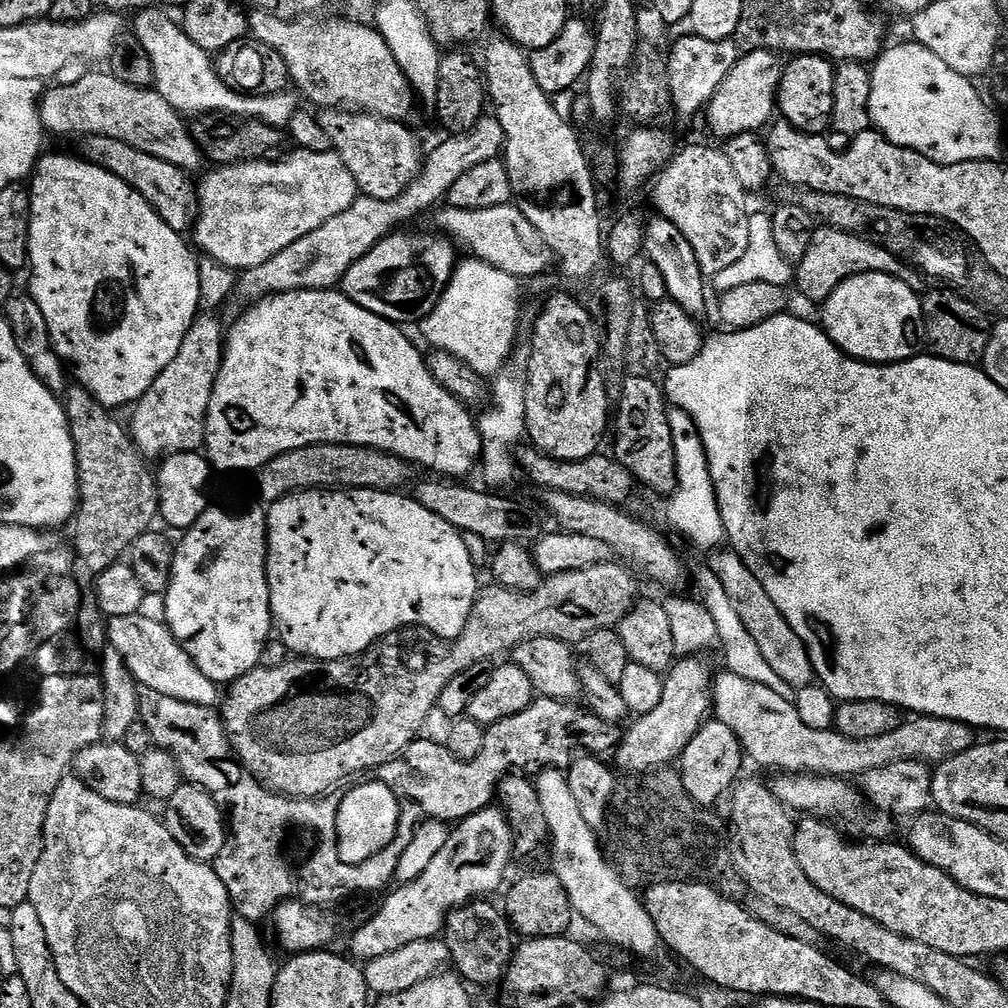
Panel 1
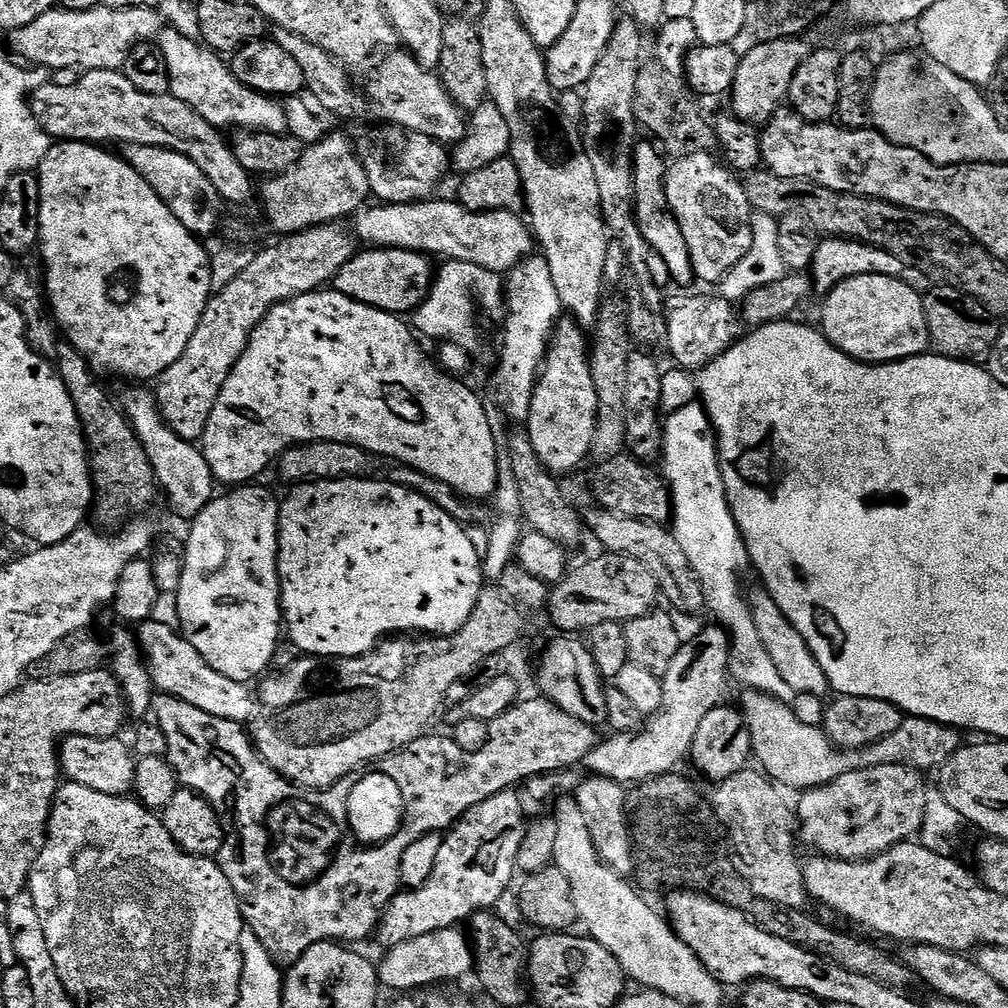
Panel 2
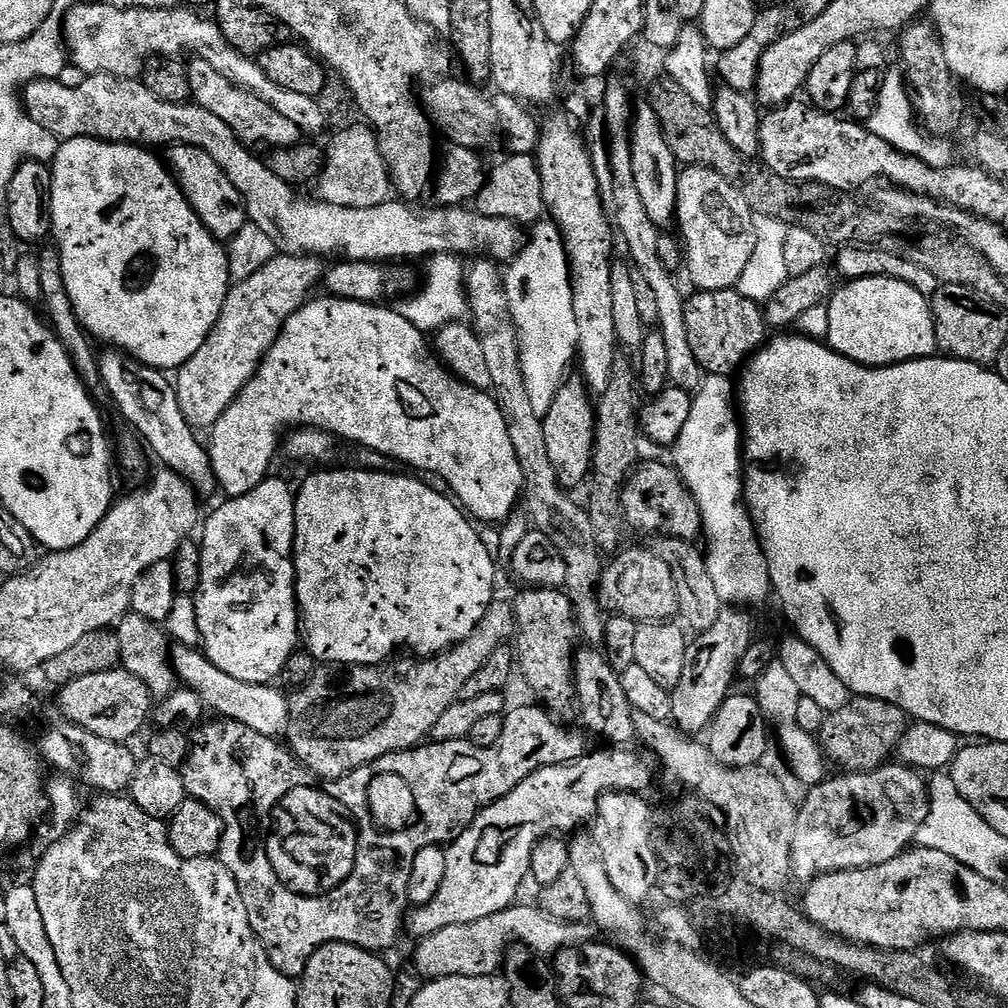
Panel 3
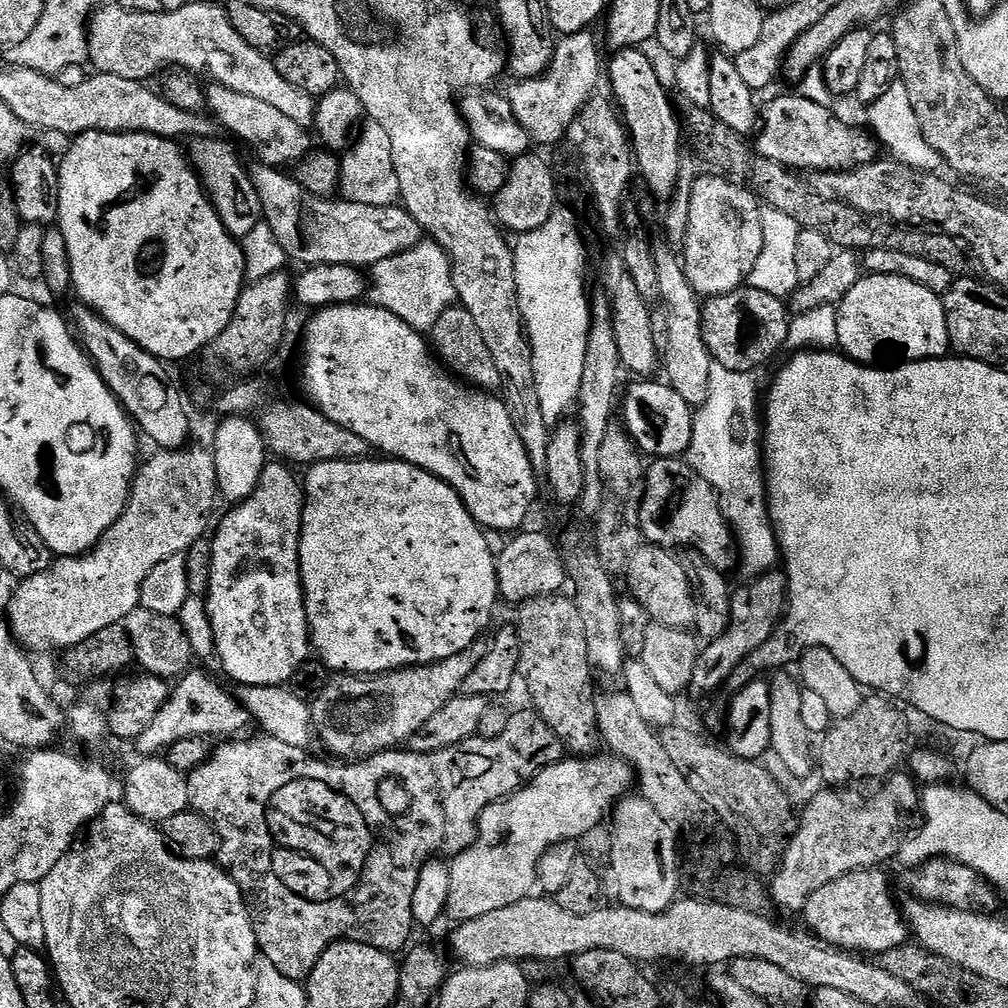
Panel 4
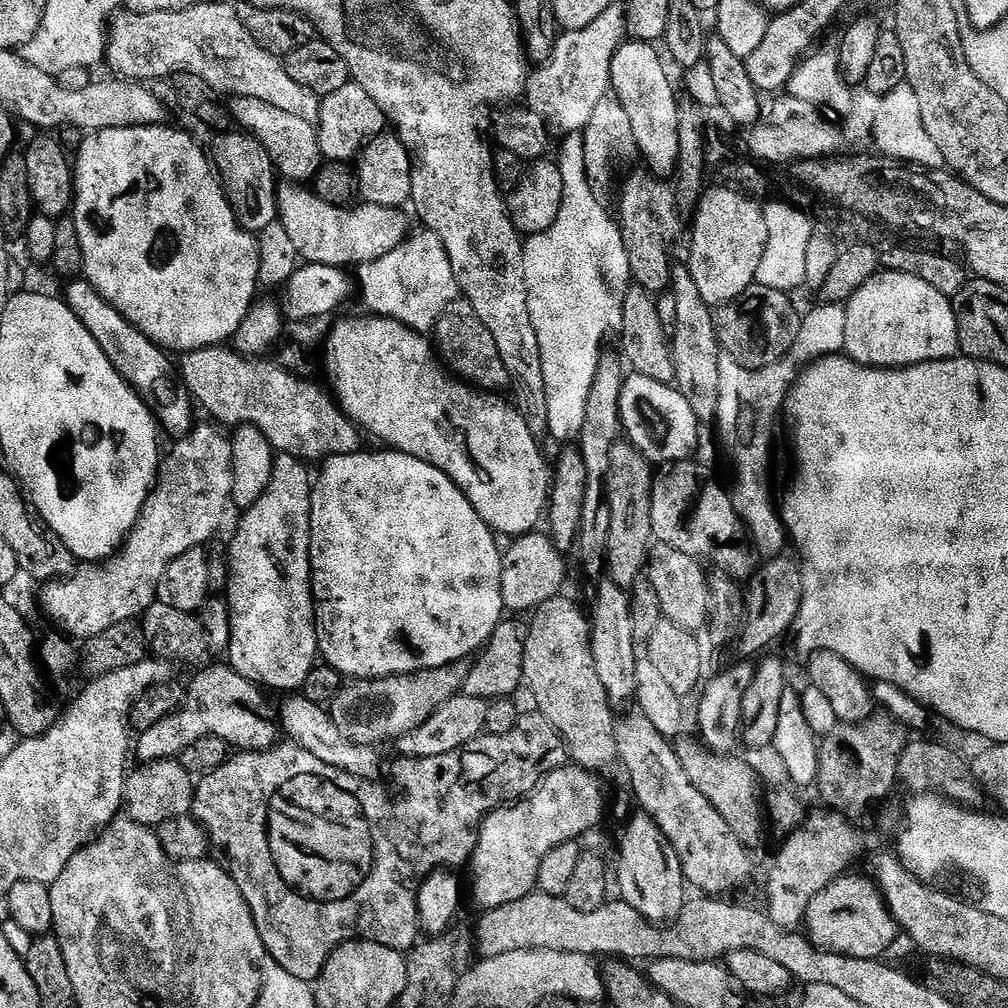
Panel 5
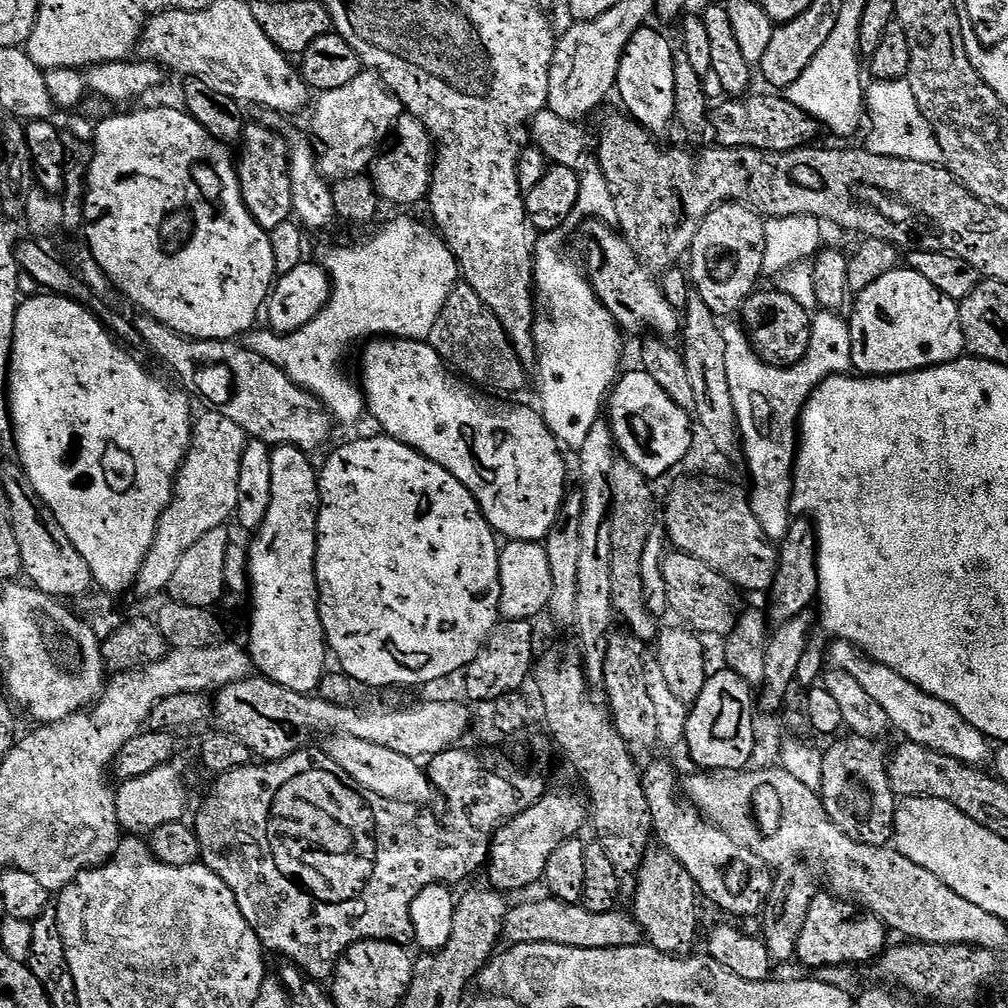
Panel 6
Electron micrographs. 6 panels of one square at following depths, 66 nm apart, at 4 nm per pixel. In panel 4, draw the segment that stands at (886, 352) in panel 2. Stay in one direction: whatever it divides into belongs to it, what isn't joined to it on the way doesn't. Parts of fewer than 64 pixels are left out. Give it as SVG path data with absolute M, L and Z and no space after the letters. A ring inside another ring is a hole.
M865 275L842 298L836 312L839 347L843 355L859 363L872 366L883 361L883 356L900 356L896 358L911 362L949 355L948 315L941 293L910 278Z

